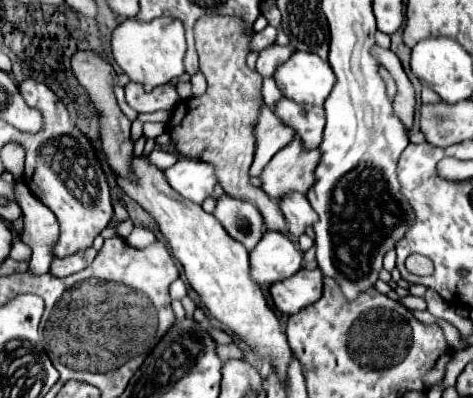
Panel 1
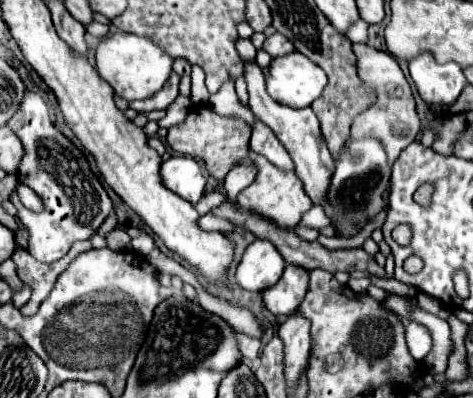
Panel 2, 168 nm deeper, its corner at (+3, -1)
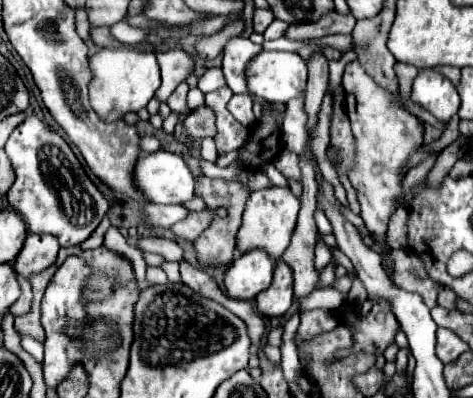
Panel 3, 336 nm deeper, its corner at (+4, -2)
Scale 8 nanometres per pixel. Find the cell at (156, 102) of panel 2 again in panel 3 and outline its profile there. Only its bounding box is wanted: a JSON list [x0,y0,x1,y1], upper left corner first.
[155,49,193,103]

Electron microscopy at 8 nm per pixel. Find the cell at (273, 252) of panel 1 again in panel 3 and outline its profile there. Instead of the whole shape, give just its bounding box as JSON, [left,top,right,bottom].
[225,249,275,301]

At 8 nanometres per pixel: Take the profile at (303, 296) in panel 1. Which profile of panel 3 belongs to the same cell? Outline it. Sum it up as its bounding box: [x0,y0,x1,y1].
[255,259,293,317]

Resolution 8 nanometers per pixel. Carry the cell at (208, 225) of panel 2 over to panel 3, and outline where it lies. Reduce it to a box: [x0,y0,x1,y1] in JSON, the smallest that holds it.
[143,205,189,227]

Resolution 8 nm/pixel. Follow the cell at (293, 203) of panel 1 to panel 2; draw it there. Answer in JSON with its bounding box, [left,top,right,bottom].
[300,206,330,228]

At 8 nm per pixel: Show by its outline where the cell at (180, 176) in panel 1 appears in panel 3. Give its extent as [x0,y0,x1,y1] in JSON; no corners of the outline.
[135,151,195,205]

